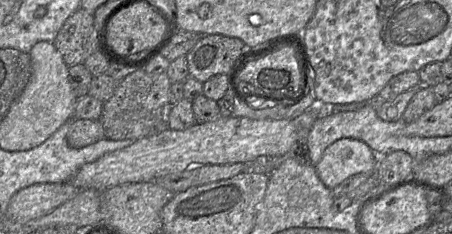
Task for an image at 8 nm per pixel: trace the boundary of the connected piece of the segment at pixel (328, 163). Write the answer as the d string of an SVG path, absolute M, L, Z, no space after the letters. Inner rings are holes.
M341 138L326 148L315 170L321 182L332 190L353 175L375 175L378 157L366 143Z

